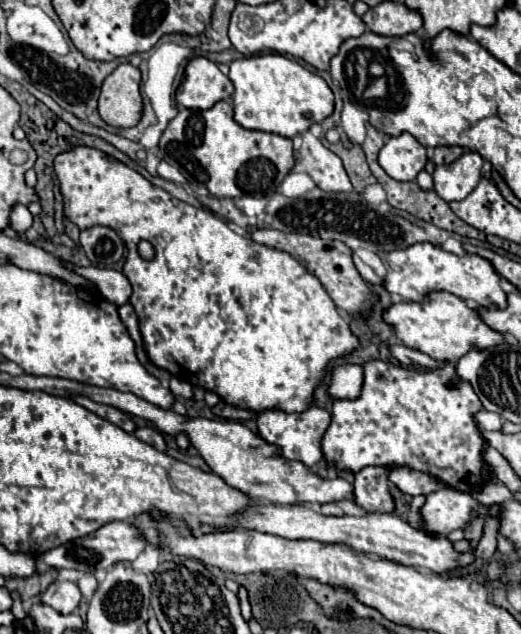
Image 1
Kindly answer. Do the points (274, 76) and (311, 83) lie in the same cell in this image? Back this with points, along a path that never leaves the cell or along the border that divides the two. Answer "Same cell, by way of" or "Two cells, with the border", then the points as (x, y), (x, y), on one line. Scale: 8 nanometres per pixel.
Same cell, by way of (294, 69)

